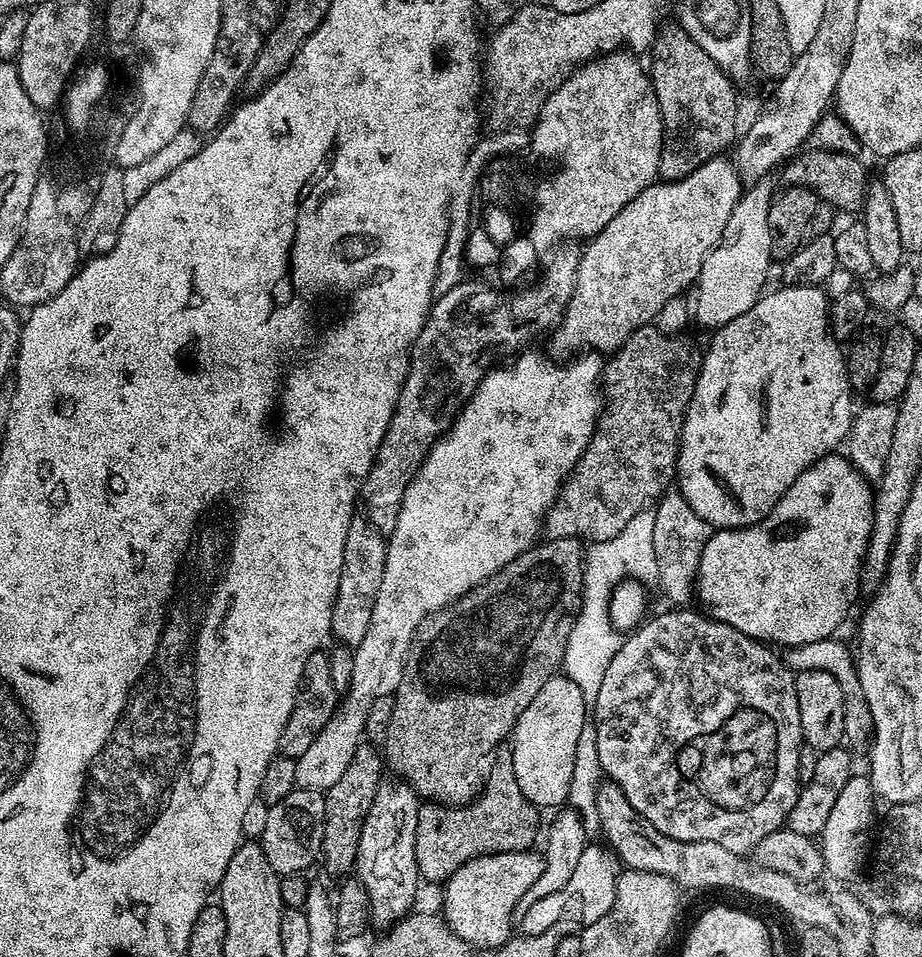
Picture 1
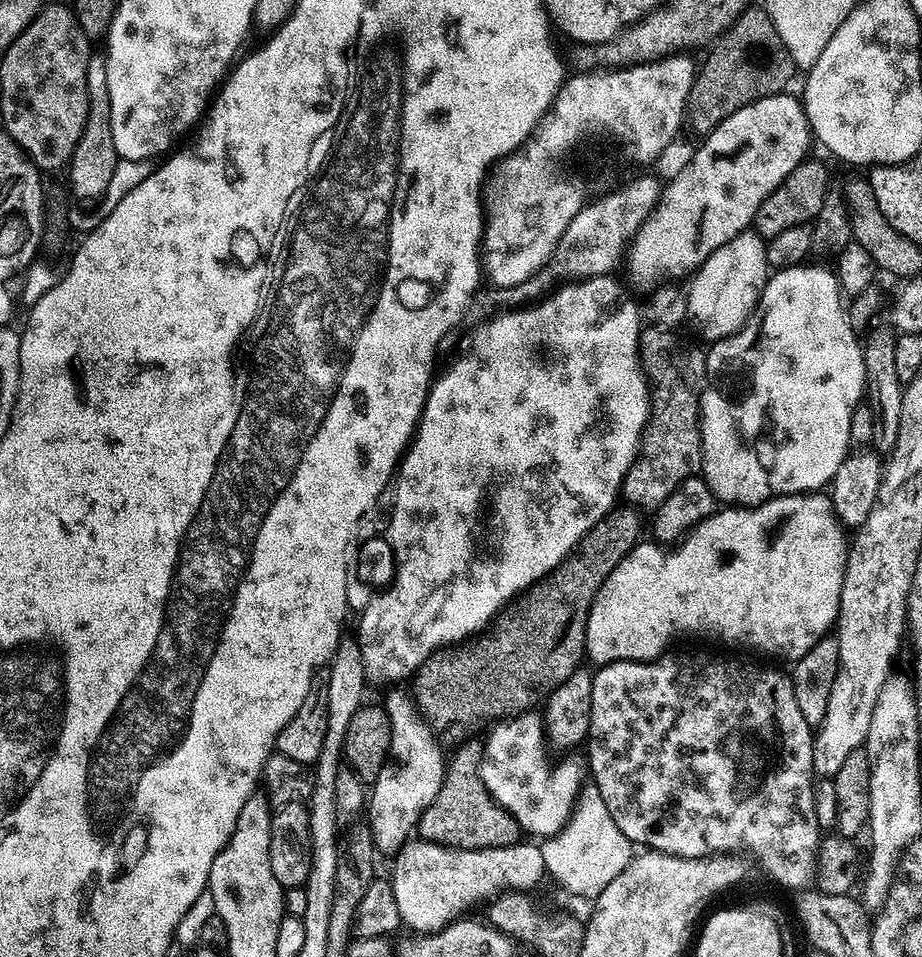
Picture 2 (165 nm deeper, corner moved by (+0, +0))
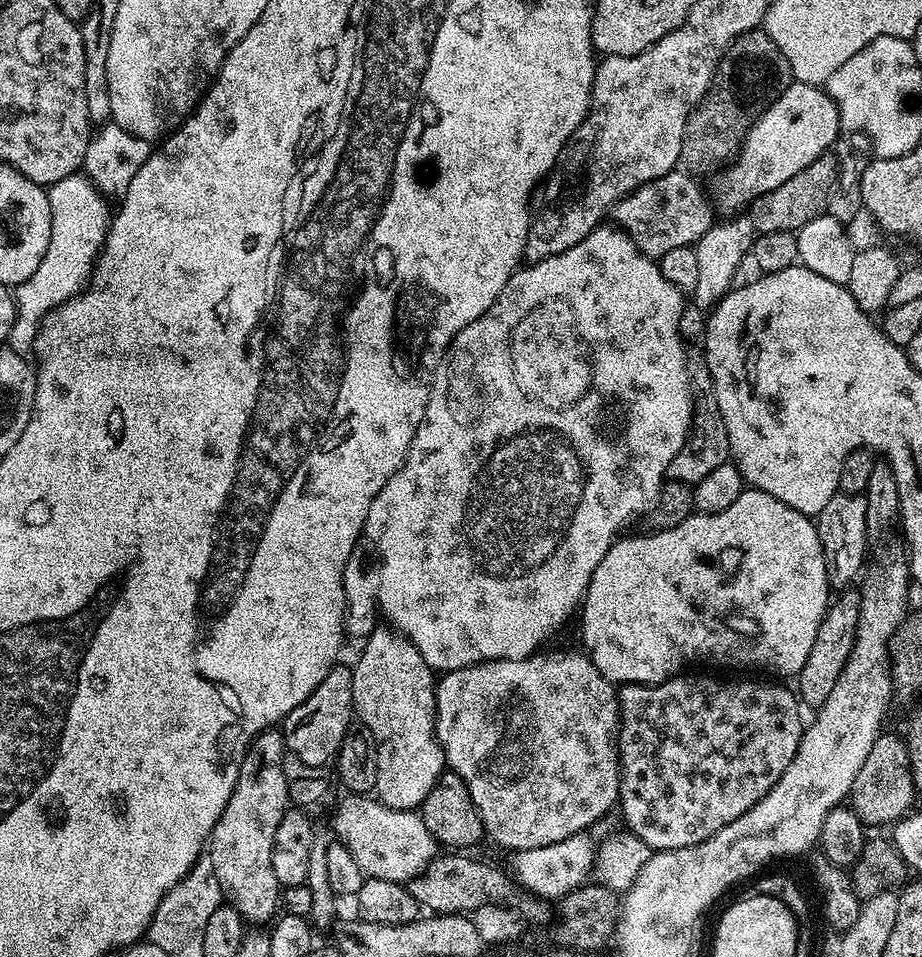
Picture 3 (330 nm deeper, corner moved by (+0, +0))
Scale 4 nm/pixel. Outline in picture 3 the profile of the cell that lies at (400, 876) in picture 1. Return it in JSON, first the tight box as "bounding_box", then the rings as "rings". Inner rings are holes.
{"bounding_box":[351,626,446,812],"rings":[[[377,626],[367,639],[363,641],[364,649],[360,652],[356,664],[351,665],[352,669],[352,706],[354,716],[363,727],[367,728],[371,739],[374,741],[374,751],[376,753],[376,787],[375,795],[380,803],[390,806],[394,810],[406,810],[411,812],[419,809],[424,800],[430,794],[430,790],[434,790],[434,786],[440,777],[446,771],[446,761],[444,759],[444,749],[441,744],[436,741],[436,693],[434,691],[434,669],[422,658],[422,654],[418,654],[418,650],[407,639],[395,630],[389,630],[387,627]]]}

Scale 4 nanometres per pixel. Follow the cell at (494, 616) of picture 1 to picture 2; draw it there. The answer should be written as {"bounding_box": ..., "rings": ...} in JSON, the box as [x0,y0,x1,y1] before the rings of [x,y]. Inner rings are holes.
{"bounding_box":[410,506,641,726],"rings":[[[631,506],[613,508],[577,542],[575,550],[549,576],[543,576],[509,600],[474,638],[458,644],[445,644],[432,652],[410,680],[410,692],[421,717],[432,726],[460,724],[463,720],[503,722],[535,709],[540,699],[539,704],[551,695],[553,689],[574,675],[581,667],[580,659],[583,661],[586,656],[584,643],[592,604],[610,570],[614,570],[614,566],[618,566],[618,562],[622,562],[622,558],[626,558],[628,551],[641,539],[640,516],[641,513]]]}

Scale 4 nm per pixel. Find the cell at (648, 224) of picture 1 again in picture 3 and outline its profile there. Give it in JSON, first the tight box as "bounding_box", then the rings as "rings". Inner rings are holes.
{"bounding_box":[714,82,841,214],"rings":[[[793,82],[774,103],[770,104],[762,115],[753,122],[748,133],[744,135],[744,140],[740,143],[740,151],[736,153],[734,162],[729,163],[723,169],[724,177],[720,180],[720,185],[716,188],[714,200],[717,205],[729,208],[729,213],[736,214],[743,206],[751,205],[762,194],[770,190],[775,190],[777,186],[782,186],[782,182],[787,182],[798,174],[798,170],[806,170],[810,162],[817,160],[819,156],[825,155],[828,148],[836,140],[836,135],[841,135],[838,106],[832,101],[827,91],[823,87],[814,84],[801,84]]]}

